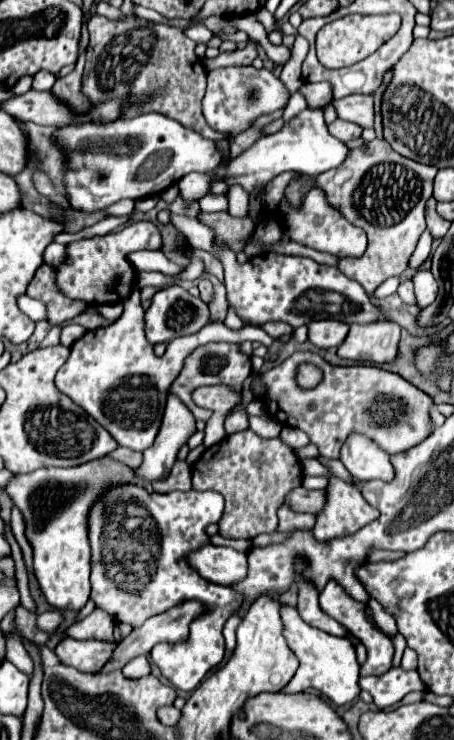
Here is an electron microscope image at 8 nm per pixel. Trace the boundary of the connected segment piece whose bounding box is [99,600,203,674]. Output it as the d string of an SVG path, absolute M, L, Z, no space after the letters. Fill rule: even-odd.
M187 600L175 608L171 608L169 612L163 612L163 614L157 614L157 616L151 616L141 628L133 630L127 638L119 640L117 642L117 648L113 650L113 656L111 660L99 670L99 674L109 674L113 670L121 670L127 662L131 662L133 658L137 656L147 656L151 652L151 648L159 642L169 642L169 644L175 644L175 642L185 642L189 638L189 624L195 616L199 616L203 612L203 606L195 600Z

